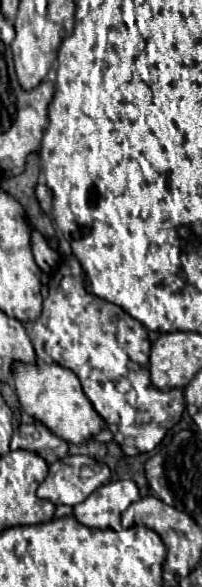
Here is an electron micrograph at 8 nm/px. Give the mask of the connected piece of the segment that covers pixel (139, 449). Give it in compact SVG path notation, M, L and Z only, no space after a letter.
M72 255L58 263L48 287L50 293L44 299L42 315L36 321L26 323L26 333L32 339L38 359L46 363L56 361L78 375L86 397L106 421L126 455L152 451L164 439L164 427L168 427L168 423L174 425L180 419L184 411L184 395L180 389L164 393L150 383L150 341L146 327L132 319L122 307L88 293L82 269Z

